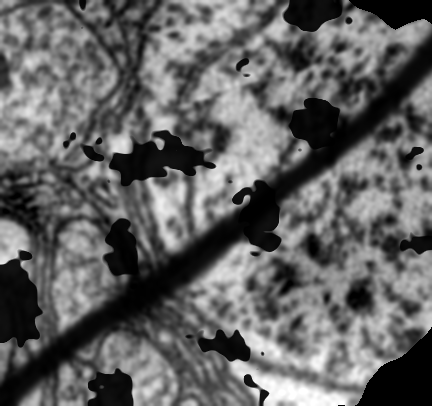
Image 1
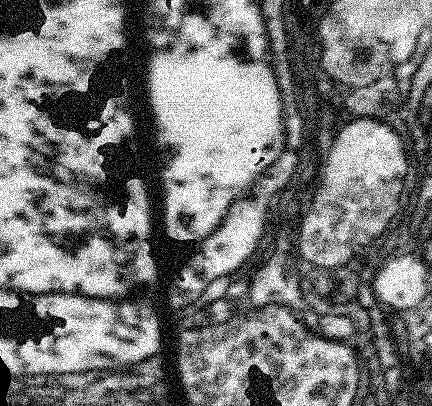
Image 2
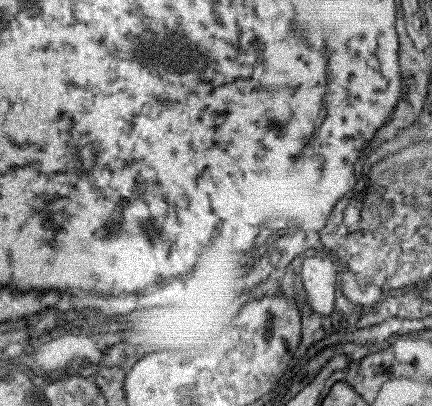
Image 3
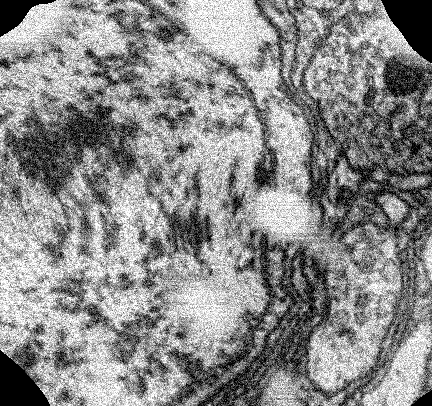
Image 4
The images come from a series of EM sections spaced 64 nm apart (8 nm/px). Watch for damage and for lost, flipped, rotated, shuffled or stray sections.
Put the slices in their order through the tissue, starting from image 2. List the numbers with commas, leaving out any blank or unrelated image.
2, 1, 4, 3

